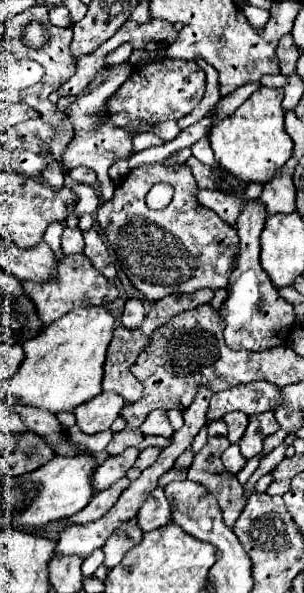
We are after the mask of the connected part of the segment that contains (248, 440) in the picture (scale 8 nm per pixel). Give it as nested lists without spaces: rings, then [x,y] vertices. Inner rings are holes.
[[[259,414],[249,416],[249,426],[247,426],[243,438],[239,440],[241,454],[243,454],[247,460],[253,458],[253,456],[257,456],[257,454],[263,450],[263,440],[265,440],[265,436],[267,436],[267,434],[263,434]]]

